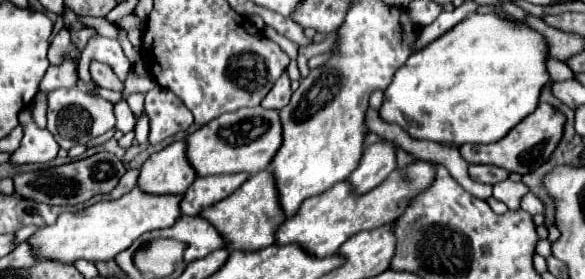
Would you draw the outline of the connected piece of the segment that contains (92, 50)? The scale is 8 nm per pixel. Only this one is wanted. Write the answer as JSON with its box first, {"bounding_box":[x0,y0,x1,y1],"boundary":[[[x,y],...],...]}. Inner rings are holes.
{"bounding_box":[78,35,130,82],"boundary":[[[94,35],[80,61],[78,61],[78,75],[84,82],[88,82],[91,79],[89,72],[90,61],[100,61],[100,63],[106,63],[108,67],[112,67],[112,71],[116,73],[116,77],[120,81],[126,79],[128,71],[130,71],[130,61],[126,59],[122,47],[118,41],[114,39],[108,39],[108,37],[102,37],[102,35]]]}

